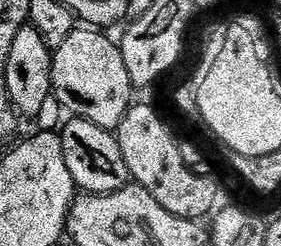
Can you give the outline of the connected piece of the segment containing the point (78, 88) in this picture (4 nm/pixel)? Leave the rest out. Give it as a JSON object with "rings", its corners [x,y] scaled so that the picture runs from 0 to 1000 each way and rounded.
{"rings":[[[327,110],[256,122],[249,159],[235,159],[235,175],[221,175],[185,224],[185,374],[256,476],[288,476],[406,533],[477,423],[477,350],[423,179],[370,134],[381,130]]]}

